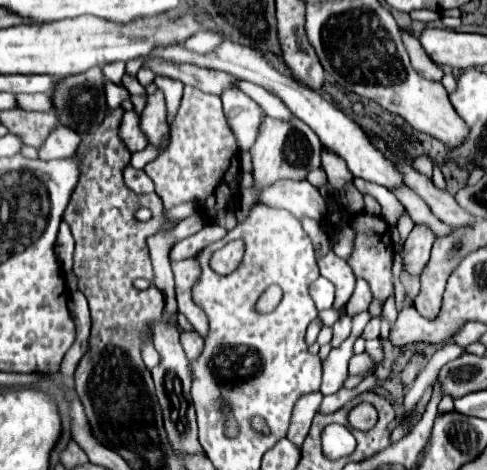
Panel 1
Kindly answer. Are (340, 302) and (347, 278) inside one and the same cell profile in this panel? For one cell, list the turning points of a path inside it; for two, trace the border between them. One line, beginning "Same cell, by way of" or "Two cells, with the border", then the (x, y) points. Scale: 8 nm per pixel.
Same cell, by way of (347, 290)

